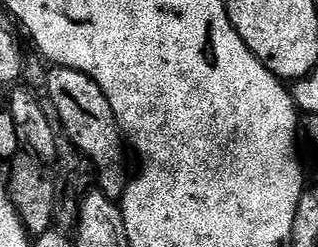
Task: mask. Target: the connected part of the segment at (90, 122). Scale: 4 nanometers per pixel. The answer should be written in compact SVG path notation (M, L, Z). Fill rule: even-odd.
M55 67L48 72L45 97L46 100L53 103L53 107L57 107L57 115L61 115L61 127L65 131L67 138L75 144L76 150L82 156L84 153L92 161L90 164L93 166L94 180L97 182L98 192L104 193L110 201L116 203L122 202L123 192L127 189L129 180L127 157L123 154L123 149L125 150L125 138L119 129L117 119L113 115L113 107L109 107L109 99L105 99L101 87L97 87L97 83L93 83L93 79L89 79L89 75L78 73L72 69Z

